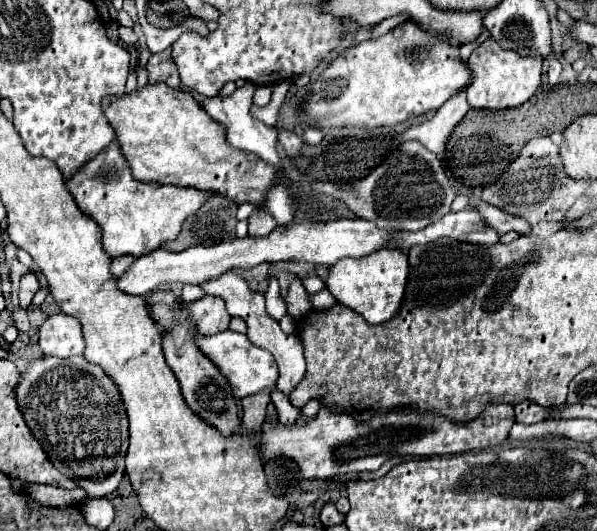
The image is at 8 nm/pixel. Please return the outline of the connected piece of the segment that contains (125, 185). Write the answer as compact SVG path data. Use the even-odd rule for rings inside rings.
M116 139L66 179L66 189L80 211L98 223L102 231L102 247L110 257L142 257L158 249L164 241L176 239L184 219L206 203L206 199L214 197L214 193L200 189L136 181Z

